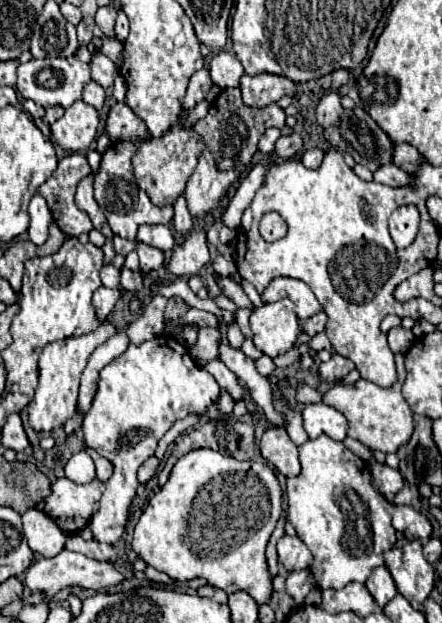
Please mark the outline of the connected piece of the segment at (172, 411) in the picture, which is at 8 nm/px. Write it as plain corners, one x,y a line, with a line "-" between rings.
164,336
148,340
140,346
130,344
122,356
112,360
100,372
96,396
94,396
92,406
86,412
84,424
82,424
86,446
94,448
98,454
106,456
114,466
114,474
106,482
106,490
100,500
100,510
90,518
90,524
88,524
98,542
116,544
120,540
120,536
124,534
124,526
126,526
126,520
130,514
128,510
130,510
130,504
138,490
136,470
140,468
140,464
146,458
154,456
158,440
172,428
172,424
176,420
182,420
190,414
204,414
212,404
218,402
218,396
220,396
220,386
216,384
216,380
210,378
206,370
198,368
198,364
196,364
196,368
194,366
190,368
186,364
186,348
182,344
178,344
176,340
164,338

